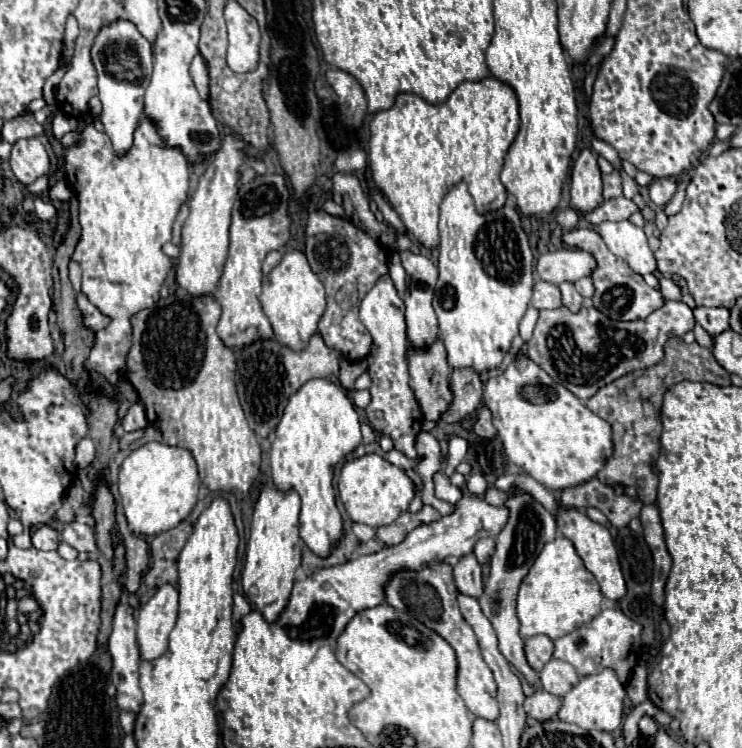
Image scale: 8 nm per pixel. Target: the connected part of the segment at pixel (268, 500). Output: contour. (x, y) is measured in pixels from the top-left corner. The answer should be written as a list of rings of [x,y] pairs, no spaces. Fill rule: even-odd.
[[[264,486],[252,516],[250,540],[246,550],[246,564],[242,572],[242,590],[248,602],[266,618],[266,622],[276,622],[278,614],[286,608],[292,592],[294,572],[300,566],[300,536],[298,536],[298,514],[300,498],[294,490],[278,492],[276,488]]]

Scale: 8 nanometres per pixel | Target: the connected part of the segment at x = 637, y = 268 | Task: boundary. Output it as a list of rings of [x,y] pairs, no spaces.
[[[628,220],[602,222],[598,224],[598,234],[612,254],[628,262],[632,272],[644,276],[656,270],[656,258],[648,248],[648,238],[642,228],[630,224]]]

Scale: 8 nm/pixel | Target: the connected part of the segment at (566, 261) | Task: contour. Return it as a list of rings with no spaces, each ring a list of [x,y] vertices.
[[[560,248],[554,252],[546,252],[536,262],[536,274],[552,284],[576,282],[584,276],[592,276],[596,270],[596,260],[586,250]]]

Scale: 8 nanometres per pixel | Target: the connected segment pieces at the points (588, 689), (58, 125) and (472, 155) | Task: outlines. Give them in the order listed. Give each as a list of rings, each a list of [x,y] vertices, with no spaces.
[[[602,670],[592,676],[584,676],[564,698],[562,708],[558,712],[558,718],[562,722],[578,724],[586,730],[604,730],[604,732],[616,732],[622,726],[624,718],[624,698],[626,690],[624,684],[618,680],[614,670]]]
[[[59,112],[52,119],[52,133],[53,136],[60,140],[62,136],[68,132],[77,129],[78,121],[72,116],[66,116],[63,112]]]
[[[492,76],[484,78],[482,82],[462,82],[440,106],[424,102],[416,94],[400,94],[390,110],[376,112],[369,124],[368,166],[372,172],[372,180],[398,212],[412,238],[426,248],[436,248],[438,208],[442,198],[454,188],[454,184],[462,180],[468,184],[468,192],[474,198],[478,214],[486,214],[504,206],[506,188],[500,182],[500,172],[504,166],[504,154],[518,134],[518,126],[520,116],[514,90]]]

